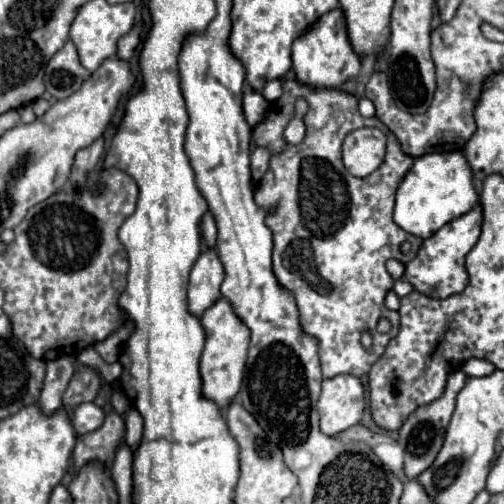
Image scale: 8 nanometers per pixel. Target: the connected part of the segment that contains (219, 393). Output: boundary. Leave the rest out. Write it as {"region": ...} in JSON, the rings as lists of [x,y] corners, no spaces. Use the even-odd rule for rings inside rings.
{"region":[[[218,298],[208,310],[204,310],[202,326],[206,330],[206,344],[200,358],[202,394],[214,400],[220,408],[226,408],[236,398],[242,384],[246,352],[250,344],[250,330],[242,320],[238,320],[238,316],[234,316],[234,308],[230,308],[230,302],[226,298]]]}

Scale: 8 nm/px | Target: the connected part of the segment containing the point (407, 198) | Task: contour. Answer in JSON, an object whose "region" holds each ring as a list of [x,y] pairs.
{"region":[[[462,152],[426,154],[414,160],[414,166],[402,178],[396,190],[394,222],[420,238],[430,238],[450,220],[466,214],[478,202],[478,194],[472,184],[472,172]]]}

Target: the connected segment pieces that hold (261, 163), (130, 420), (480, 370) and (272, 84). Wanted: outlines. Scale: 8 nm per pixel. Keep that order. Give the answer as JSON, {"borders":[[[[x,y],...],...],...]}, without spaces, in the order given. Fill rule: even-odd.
{"borders":[[[[256,148],[252,152],[252,158],[250,160],[252,160],[252,178],[254,178],[254,182],[258,182],[264,176],[264,172],[268,170],[270,152],[266,148]]],[[[132,408],[132,410],[128,412],[128,416],[126,416],[126,444],[128,444],[132,450],[136,450],[140,438],[142,438],[142,418],[140,418],[140,414]]],[[[470,358],[470,360],[464,360],[464,362],[462,362],[462,370],[464,370],[468,376],[484,376],[484,374],[490,374],[490,372],[494,370],[494,366],[492,366],[488,360]]],[[[268,80],[266,86],[264,86],[264,90],[262,90],[262,94],[266,96],[266,100],[274,102],[282,94],[282,82],[280,80]]]]}

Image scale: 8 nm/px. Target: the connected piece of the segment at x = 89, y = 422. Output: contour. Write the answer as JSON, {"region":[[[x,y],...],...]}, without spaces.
{"region":[[[88,402],[88,404],[76,406],[74,416],[72,416],[72,426],[74,426],[76,434],[88,434],[88,432],[100,428],[102,420],[104,420],[102,408],[98,408],[96,404]]]}

